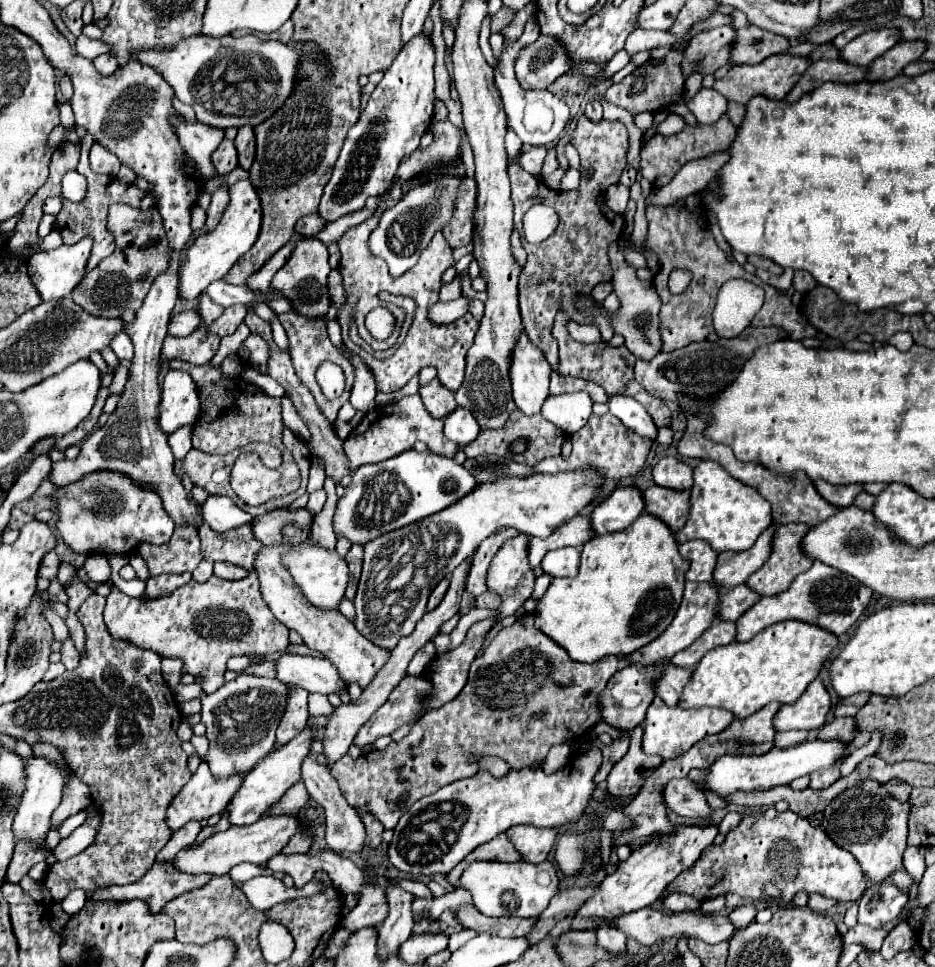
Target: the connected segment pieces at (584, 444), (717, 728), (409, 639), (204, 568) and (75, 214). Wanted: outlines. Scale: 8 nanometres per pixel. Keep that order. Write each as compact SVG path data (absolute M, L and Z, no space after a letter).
M593 414L589 418L589 422L581 430L577 430L573 434L573 450L571 450L567 460L557 460L559 464L555 464L555 458L545 458L545 460L533 464L533 472L535 474L539 474L539 472L557 474L557 472L563 472L563 470L573 470L573 468L577 468L581 464L593 464L593 466L597 466L601 470L601 474L605 478L601 490L605 494L609 494L609 492L613 492L613 488L617 486L617 482L621 478L627 478L627 476L633 476L633 474L639 472L639 468L647 460L649 448L651 448L651 440L645 440L639 434L631 432L613 414L605 414L605 416Z
M653 700L647 716L643 720L643 752L647 754L657 754L663 760L671 760L687 752L695 742L703 740L705 736L719 734L733 722L731 712L725 712L723 708L693 708L693 710L683 710L683 708L669 708L661 704L661 700Z
M469 556L465 562L461 562L461 564L453 570L453 574L451 574L451 586L449 586L449 590L447 590L447 594L445 594L445 598L443 598L443 602L441 602L435 610L427 612L427 614L417 622L417 628L411 632L411 636L405 636L405 638L399 640L399 644L391 650L391 658L389 658L387 664L377 672L377 676L375 676L375 678L371 680L371 684L363 690L363 694L361 694L355 702L341 704L341 706L337 706L337 708L333 710L333 714L329 716L329 722L327 722L327 726L325 726L325 736L323 736L323 754L325 754L325 758L327 758L327 768L331 768L337 760L341 760L341 758L347 754L347 750L349 750L353 738L357 736L359 728L375 714L375 710L377 710L381 704L385 704L389 692L399 684L401 676L405 676L407 664L409 664L409 660L415 656L415 652L417 652L419 648L423 648L423 646L439 632L439 626L441 626L443 622L447 622L449 618L453 618L453 616L459 612L459 604L461 604L461 596L463 596L463 592L465 592L465 582L467 582L467 574L469 574L471 560L473 560L473 556Z
M203 560L195 570L193 570L193 580L195 582L207 582L213 576L213 562Z
M87 132L87 134L83 136L83 140L81 140L81 160L79 160L79 166L77 166L77 172L87 178L87 184L89 184L87 196L85 196L85 200L79 202L79 204L73 204L73 202L71 202L67 208L63 206L63 210L59 212L61 220L59 220L59 216L57 216L57 222L55 222L57 230L59 230L61 236L63 236L63 244L75 244L75 242L79 242L83 236L89 236L89 238L93 240L91 256L89 256L89 260L87 260L87 272L93 270L103 258L107 258L107 256L113 252L113 236L109 236L109 232L107 232L107 228L105 228L107 208L109 208L113 202L121 202L121 194L125 194L127 188L129 188L127 184L119 182L117 178L109 178L107 182L103 182L103 176L99 176L99 174L95 174L95 172L91 170L89 158L87 158L87 150L89 150L91 146L93 146L93 136Z

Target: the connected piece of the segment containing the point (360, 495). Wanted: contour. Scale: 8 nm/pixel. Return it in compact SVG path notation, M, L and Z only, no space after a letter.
M407 450L377 464L363 464L353 472L351 484L337 504L333 528L337 536L349 538L353 544L365 544L385 532L449 508L477 486L479 482L473 474L469 474L453 458L439 456L431 450Z

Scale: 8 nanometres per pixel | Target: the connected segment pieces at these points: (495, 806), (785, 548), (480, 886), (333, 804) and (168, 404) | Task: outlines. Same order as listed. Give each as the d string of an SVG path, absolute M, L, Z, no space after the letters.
M593 748L593 752L585 752L585 756L575 756L575 762L567 764L567 768L545 774L543 770L531 770L525 768L525 772L511 770L503 780L493 778L487 770L477 772L473 778L457 780L435 794L417 800L405 816L401 816L399 824L393 830L393 840L389 844L389 860L391 864L407 874L449 874L469 852L473 852L477 846L493 840L497 834L505 832L511 826L527 824L527 826L543 826L543 828L559 828L577 822L577 818L583 814L585 806L591 800L591 794L595 790L593 776L597 768L601 766L601 752Z
M775 524L775 534L773 534L773 546L771 546L771 556L769 560L747 578L745 586L749 586L753 592L761 594L761 596L771 596L771 594L779 594L785 588L789 588L789 584L793 582L793 578L801 572L807 572L813 564L811 558L805 558L805 554L799 548L801 538L805 536L805 532L809 530L807 524Z
M477 862L471 864L463 876L461 886L467 888L473 896L473 904L483 912L485 916L515 916L515 918L535 918L539 916L549 900L557 894L559 878L557 870L551 862L545 864L497 864L497 862Z
M307 756L301 764L301 778L305 780L309 794L315 802L319 802L325 808L325 832L327 832L327 844L333 852L361 852L365 844L365 828L355 808L349 808L349 804L343 800L341 790L337 788L337 782L329 774L329 770L321 764L317 764L315 756Z
M169 370L163 378L161 428L171 434L181 426L197 422L201 402L197 400L197 384L185 370Z

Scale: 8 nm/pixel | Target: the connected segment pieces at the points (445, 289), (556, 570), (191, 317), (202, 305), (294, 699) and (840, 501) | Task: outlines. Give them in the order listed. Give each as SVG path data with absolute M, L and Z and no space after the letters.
M459 276L451 282L451 284L443 284L441 292L439 292L439 300L441 302L449 302L449 300L457 300L461 296L461 282Z
M577 548L551 550L541 560L543 572L553 578L565 578L565 576L573 578L577 574L577 564L579 564L579 550Z
M195 310L191 312L181 312L181 314L175 314L169 322L169 334L171 336L189 336L193 334L201 324L201 318Z
M201 294L201 300L199 300L197 308L207 326L212 324L213 321L217 319L217 316L221 316L221 312L225 310L223 306L217 306L217 304L209 298L209 294Z
M287 684L287 706L285 706L285 714L279 722L277 728L277 742L279 744L287 744L289 740L293 740L305 726L307 726L307 694L303 688L297 688L293 684Z
M817 480L815 482L815 488L817 492L831 504L831 506L837 506L837 508L843 508L843 506L849 506L853 504L853 498L863 490L861 484L847 484L847 486L833 486L825 480Z

